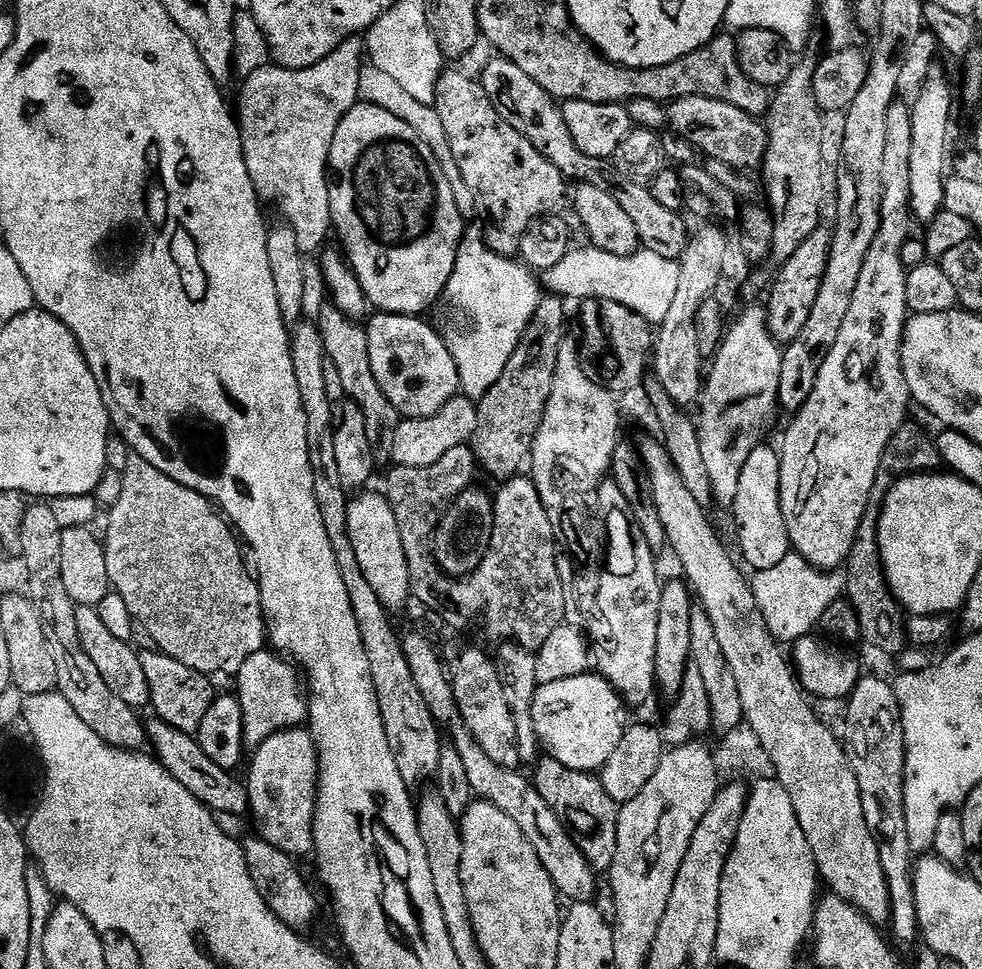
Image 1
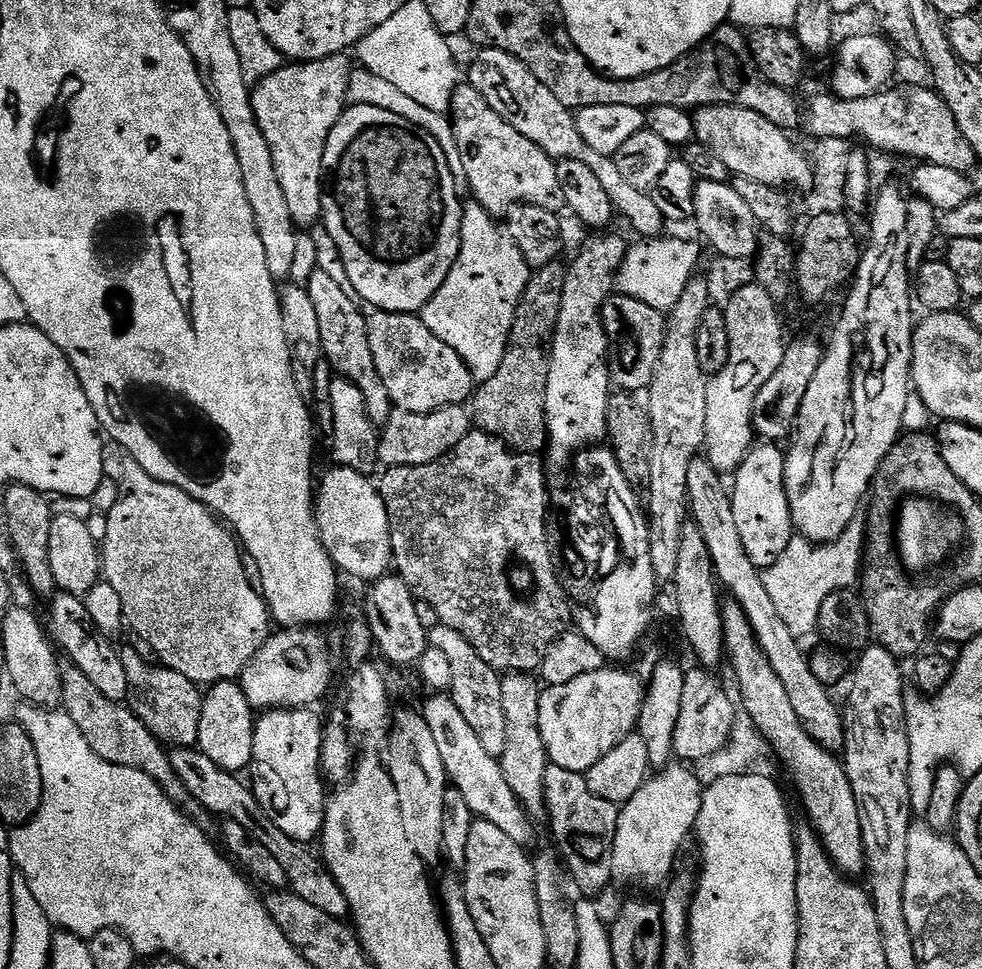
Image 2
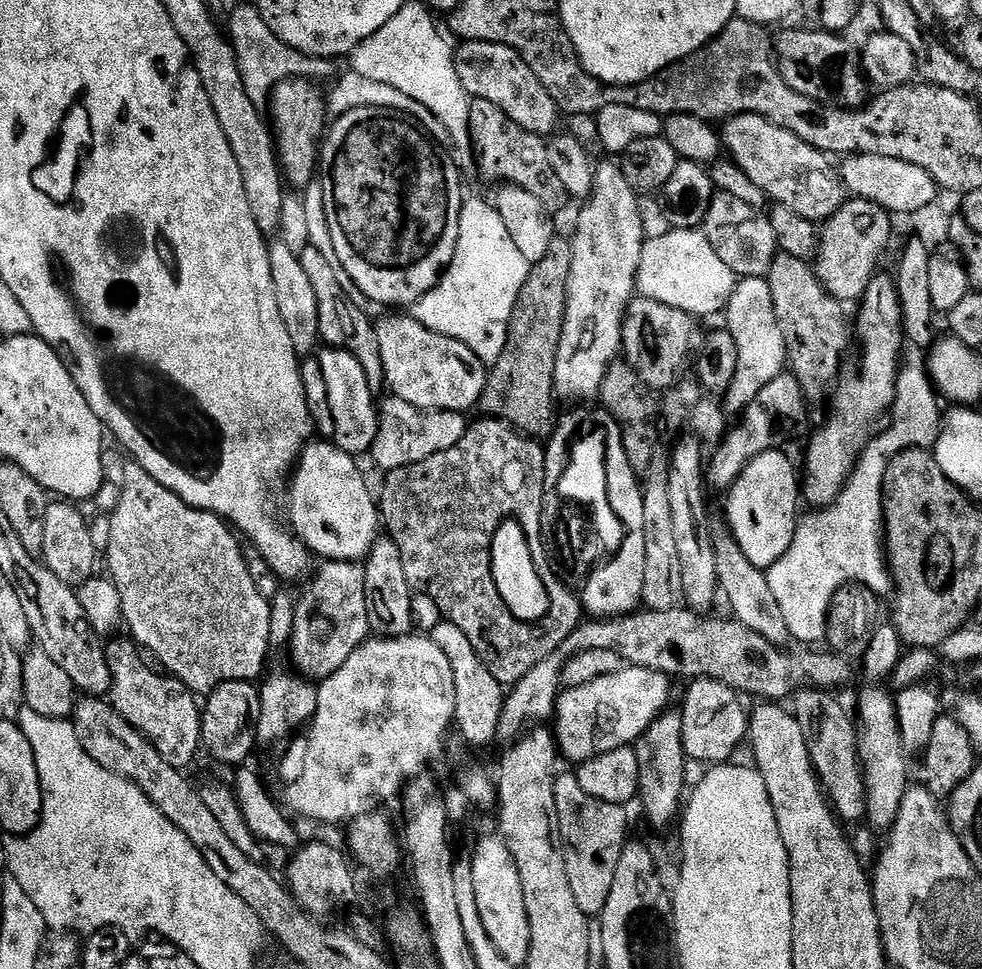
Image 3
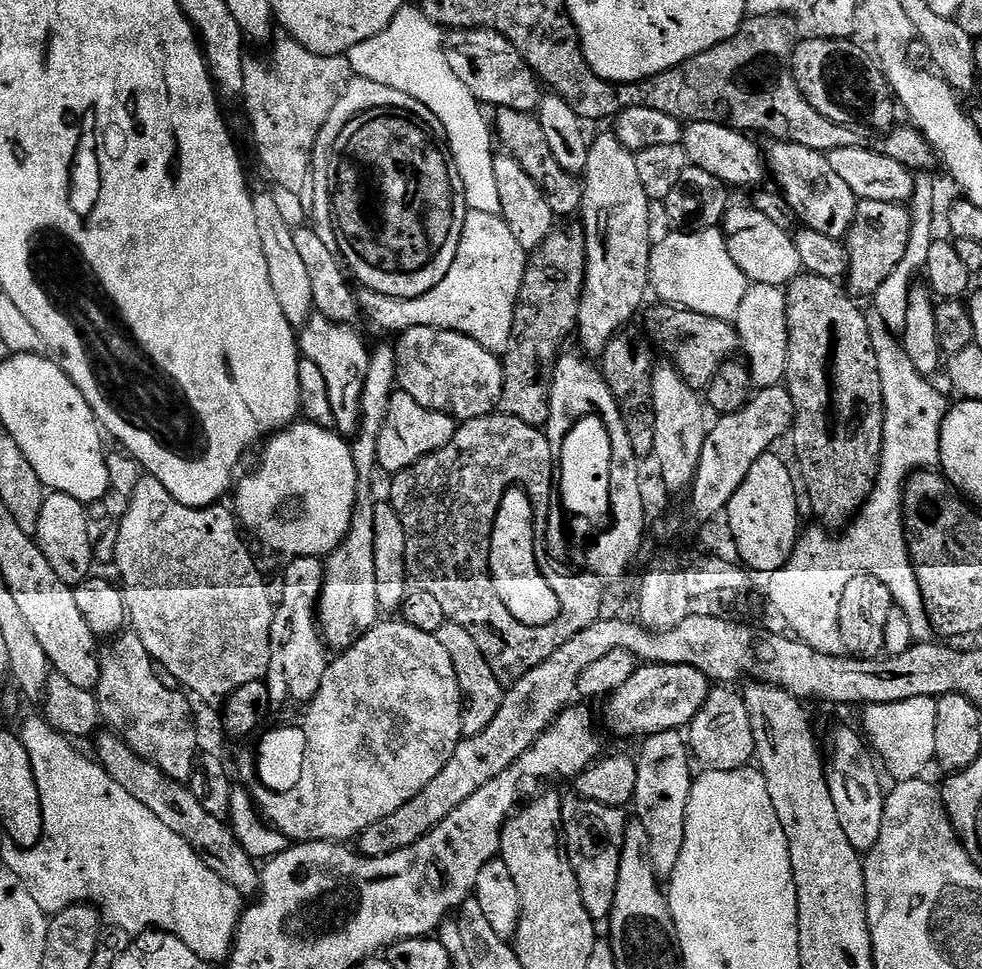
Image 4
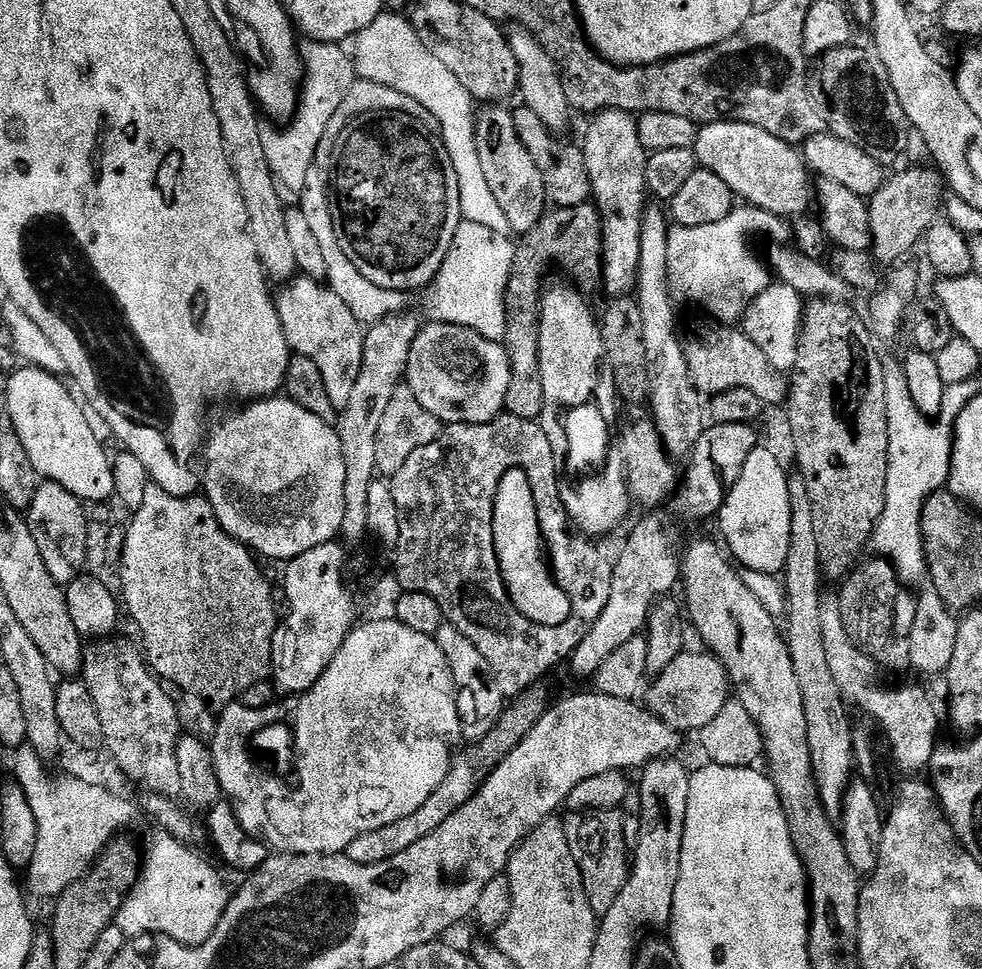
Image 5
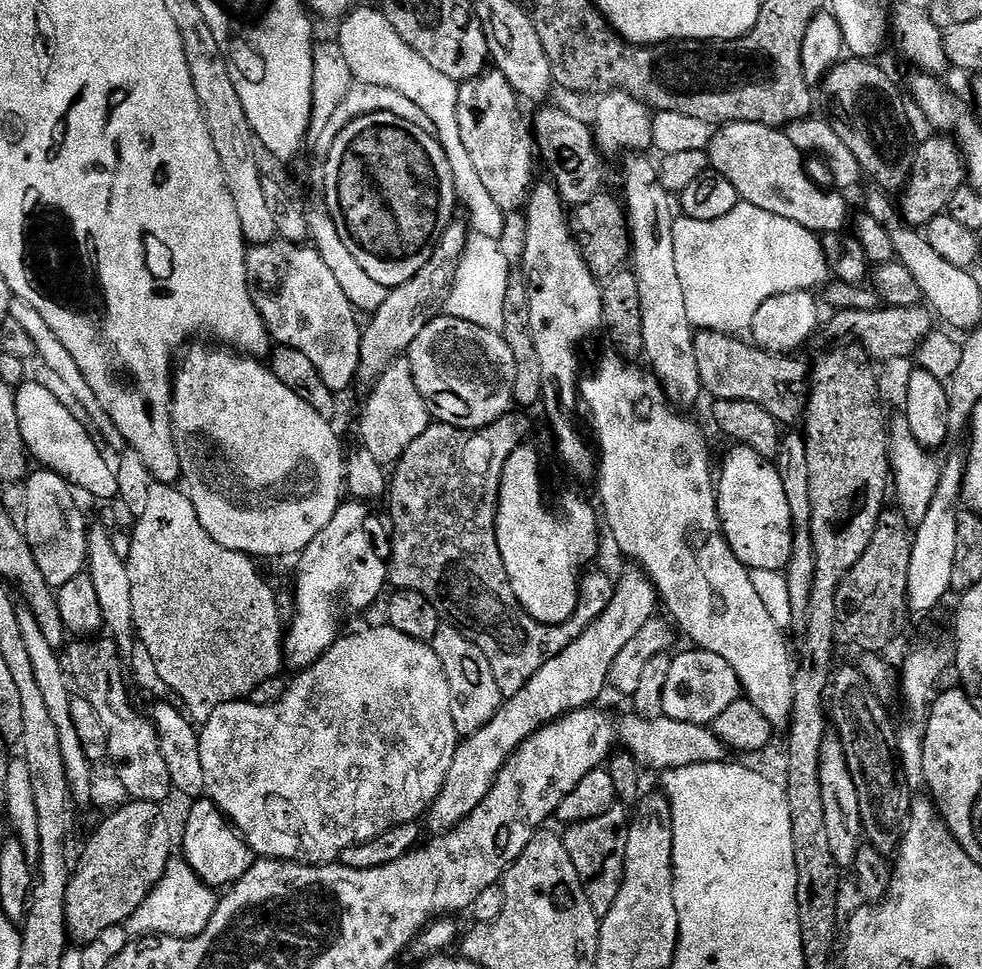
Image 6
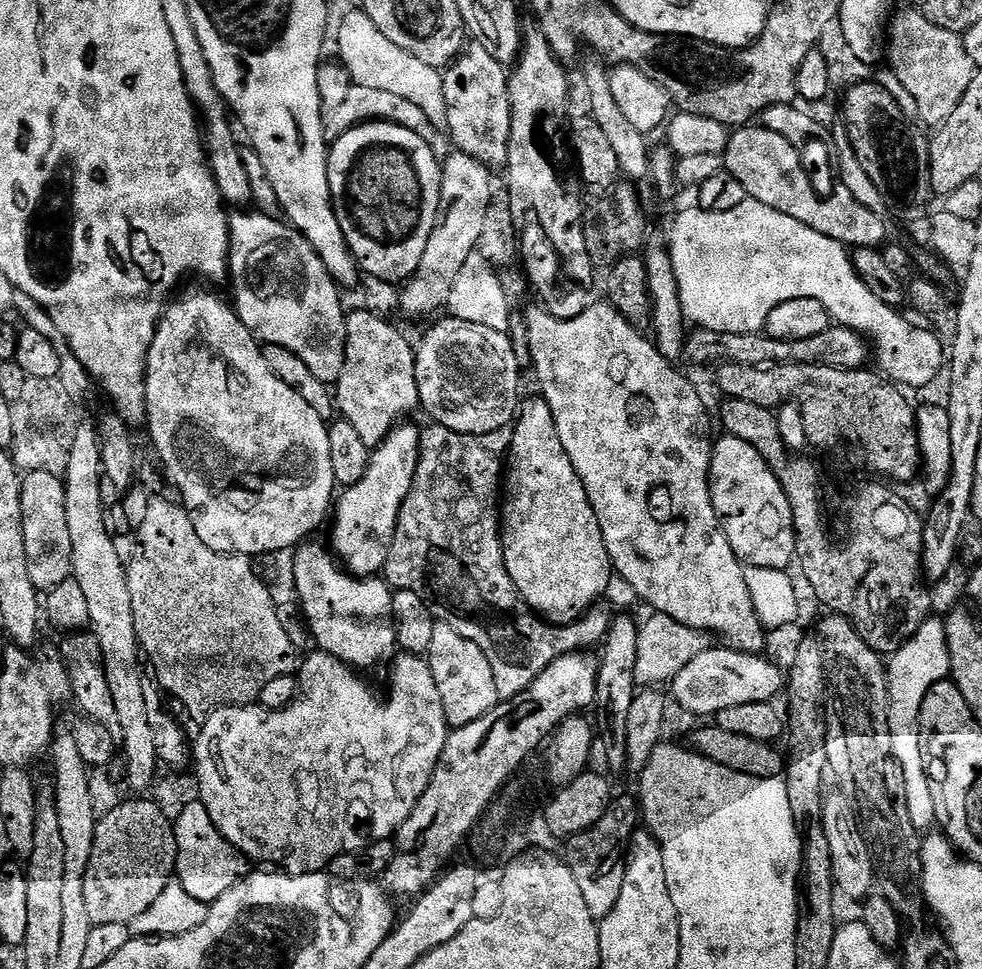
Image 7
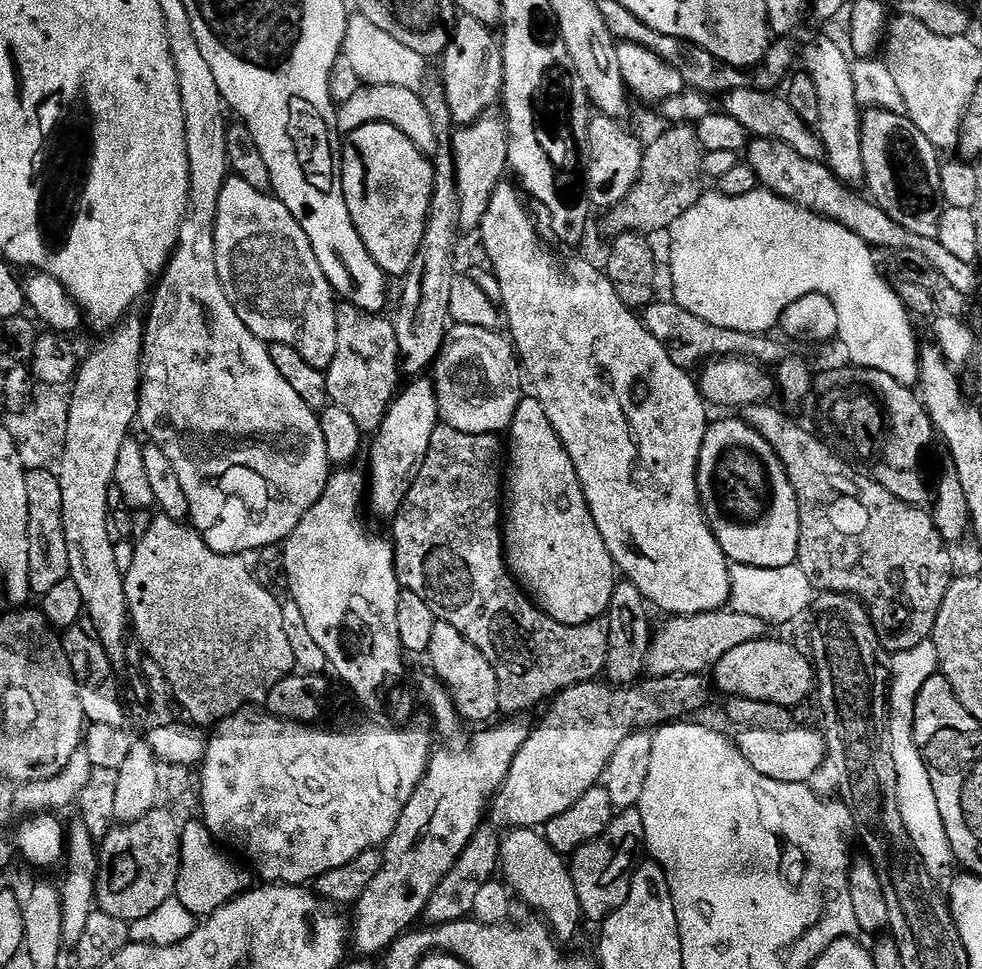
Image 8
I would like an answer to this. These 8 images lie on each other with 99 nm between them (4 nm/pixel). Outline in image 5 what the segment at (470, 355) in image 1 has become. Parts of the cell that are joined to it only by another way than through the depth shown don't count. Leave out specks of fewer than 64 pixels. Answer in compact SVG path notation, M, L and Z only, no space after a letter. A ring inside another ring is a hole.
M315 160L310 166L310 170L307 171L306 184L299 193L298 207L302 210L302 214L306 214L306 223L310 225L310 231L314 233L314 239L318 241L318 246L322 250L322 258L326 261L326 283L328 287L334 290L334 294L338 294L338 298L342 298L342 302L346 302L350 314L354 314L354 318L358 318L360 324L371 326L377 324L379 320L385 320L387 316L398 316L405 311L405 293L398 290L386 290L382 286L374 286L374 282L370 282L370 278L366 278L362 274L362 270L358 270L358 266L354 266L354 262L350 262L350 258L346 258L346 250L342 250L342 246L338 242L338 234L334 231L330 176L322 162ZM461 219L458 230L454 234L452 248L442 262L439 274L427 289L429 321L437 324L453 324L466 326L487 340L503 341L506 334L506 306L504 295L510 278L510 270L514 266L516 244L508 236L494 234L494 230L482 226L478 222Z

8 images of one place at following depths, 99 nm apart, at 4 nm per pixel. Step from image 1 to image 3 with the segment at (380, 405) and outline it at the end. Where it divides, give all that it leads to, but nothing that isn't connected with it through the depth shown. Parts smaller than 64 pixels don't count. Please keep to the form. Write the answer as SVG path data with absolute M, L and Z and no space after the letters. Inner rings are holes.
M309 246L300 254L300 261L303 268L306 269L311 284L314 285L314 294L318 297L318 326L321 341L327 347L341 348L354 354L354 358L362 362L362 370L366 370L366 382L370 382L370 390L374 394L385 391L382 349L378 346L375 323L371 319L368 321L367 314L351 300L353 297L350 293L342 290L338 282L338 273L330 266L330 261L322 253Z

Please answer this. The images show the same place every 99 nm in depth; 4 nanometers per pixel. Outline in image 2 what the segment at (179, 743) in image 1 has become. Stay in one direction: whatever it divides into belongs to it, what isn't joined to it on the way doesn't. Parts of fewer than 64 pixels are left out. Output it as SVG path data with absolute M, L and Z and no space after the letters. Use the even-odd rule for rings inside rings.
M193 746L191 748L173 747L170 755L172 757L172 769L178 774L178 778L182 782L182 786L187 790L189 797L194 801L197 800L202 807L208 812L213 812L219 818L227 818L238 822L245 830L250 830L250 834L254 834L254 838L269 850L270 854L281 863L282 870L286 871L289 891L295 893L296 896L302 898L304 902L309 902L312 906L323 910L331 917L347 919L350 914L349 902L346 900L345 894L342 892L341 886L332 874L330 874L327 865L323 859L316 853L312 852L312 848L298 843L292 836L286 834L276 825L272 816L258 802L258 798L252 793L251 787L247 783L240 781L241 777L235 772L223 772L218 766L214 766L214 762L210 762L210 758L206 758L206 754L202 754L200 749Z

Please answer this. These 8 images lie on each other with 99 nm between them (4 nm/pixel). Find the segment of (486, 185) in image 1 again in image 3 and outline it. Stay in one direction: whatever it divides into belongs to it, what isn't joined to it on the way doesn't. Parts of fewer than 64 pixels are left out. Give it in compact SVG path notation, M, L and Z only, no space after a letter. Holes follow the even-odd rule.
M473 99L470 106L470 134L472 135L475 167L478 172L480 168L481 174L486 179L517 184L522 190L534 194L534 198L538 198L538 202L542 202L542 206L546 206L553 214L559 214L567 204L570 204L570 198L562 187L562 181L554 175L554 169L550 167L550 154L545 137L536 136L530 130L522 130L522 126L518 126L518 122L514 122L505 112L498 110L494 102L478 99Z

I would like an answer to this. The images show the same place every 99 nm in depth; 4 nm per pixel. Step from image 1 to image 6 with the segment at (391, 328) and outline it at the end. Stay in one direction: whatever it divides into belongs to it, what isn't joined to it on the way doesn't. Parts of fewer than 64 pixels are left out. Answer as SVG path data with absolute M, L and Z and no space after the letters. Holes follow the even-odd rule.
M442 314L434 318L434 322L430 322L430 326L418 334L418 338L414 338L406 359L412 367L418 394L422 394L429 412L439 423L469 430L485 428L513 411L514 353L510 351L510 346L506 346L501 333L482 330L482 326L474 326L474 322L462 322L462 318Z

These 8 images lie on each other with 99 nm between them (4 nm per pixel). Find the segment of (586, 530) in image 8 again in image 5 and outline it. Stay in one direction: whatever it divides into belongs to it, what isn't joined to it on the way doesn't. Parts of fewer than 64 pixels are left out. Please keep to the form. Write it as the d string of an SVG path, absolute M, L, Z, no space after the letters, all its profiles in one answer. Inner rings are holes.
M521 468L502 474L502 482L498 482L492 533L500 573L517 610L535 624L562 626L562 622L570 618L570 598L560 589L557 577L552 577L552 572L544 561L546 544L540 534L532 483Z

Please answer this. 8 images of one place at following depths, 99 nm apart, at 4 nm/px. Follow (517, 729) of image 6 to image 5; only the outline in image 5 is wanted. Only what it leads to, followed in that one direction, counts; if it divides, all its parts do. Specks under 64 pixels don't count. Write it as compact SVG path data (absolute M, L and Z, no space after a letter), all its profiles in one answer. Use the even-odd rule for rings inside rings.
M648 514L632 528L620 557L615 557L610 582L610 602L606 602L606 610L594 622L590 634L586 634L578 647L572 651L570 665L576 676L595 677L596 671L618 650L630 642L630 638L641 635L645 631L648 615L656 601L667 597L672 587L677 587L682 576L682 552L680 532L664 516Z

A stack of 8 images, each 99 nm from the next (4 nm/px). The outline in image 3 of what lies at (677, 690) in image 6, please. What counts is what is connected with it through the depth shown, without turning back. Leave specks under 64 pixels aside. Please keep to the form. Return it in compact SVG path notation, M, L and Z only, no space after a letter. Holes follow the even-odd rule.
M625 666L614 674L606 674L606 678L598 678L595 682L586 682L586 686L564 688L556 701L554 713L554 735L556 746L561 757L575 762L583 762L598 754L606 754L606 750L618 750L635 745L636 739L655 722L657 716L664 715L672 700L673 677L655 672L649 668Z

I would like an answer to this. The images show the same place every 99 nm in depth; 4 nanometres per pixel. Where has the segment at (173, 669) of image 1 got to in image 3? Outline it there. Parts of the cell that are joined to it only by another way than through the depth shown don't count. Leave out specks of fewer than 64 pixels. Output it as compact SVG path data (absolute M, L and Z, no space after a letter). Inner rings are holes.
M109 639L104 653L106 662L110 666L112 675L112 691L110 703L134 730L138 730L150 743L170 762L170 766L181 770L188 767L196 760L196 755L201 755L202 741L200 739L200 718L202 704L197 693L192 692L181 680L171 674L155 672L143 660L141 649L135 640Z

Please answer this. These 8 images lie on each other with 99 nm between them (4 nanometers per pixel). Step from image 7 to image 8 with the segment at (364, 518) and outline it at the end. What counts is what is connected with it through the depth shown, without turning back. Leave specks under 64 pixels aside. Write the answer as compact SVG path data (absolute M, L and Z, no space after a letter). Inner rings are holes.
M428 378L413 379L405 388L403 385L379 430L371 437L372 476L370 472L366 480L366 504L376 516L392 518L400 511L408 487L426 458L426 450L430 450L430 434L434 434L436 425L441 423L435 383L424 379Z

